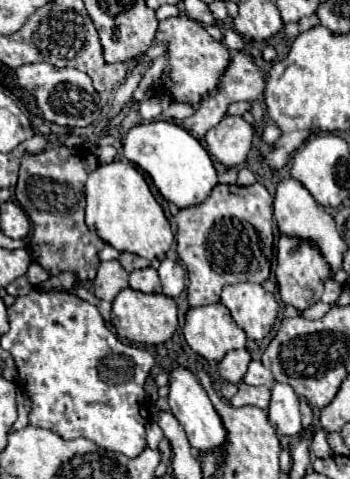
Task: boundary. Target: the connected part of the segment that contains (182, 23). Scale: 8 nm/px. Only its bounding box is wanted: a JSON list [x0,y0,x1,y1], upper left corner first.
[157,17,229,103]

